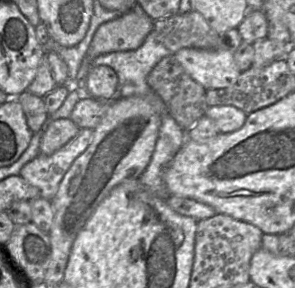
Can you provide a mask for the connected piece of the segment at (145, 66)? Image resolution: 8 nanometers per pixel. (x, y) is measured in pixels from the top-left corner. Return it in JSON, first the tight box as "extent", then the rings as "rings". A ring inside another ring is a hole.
{"extent":[92,29,172,100],"rings":[[[154,29],[147,35],[143,44],[136,50],[111,52],[95,58],[92,67],[105,65],[111,67],[118,76],[118,96],[142,96],[151,100],[152,89],[147,84],[147,76],[155,65],[166,55],[172,54],[166,47],[157,41]]]}

